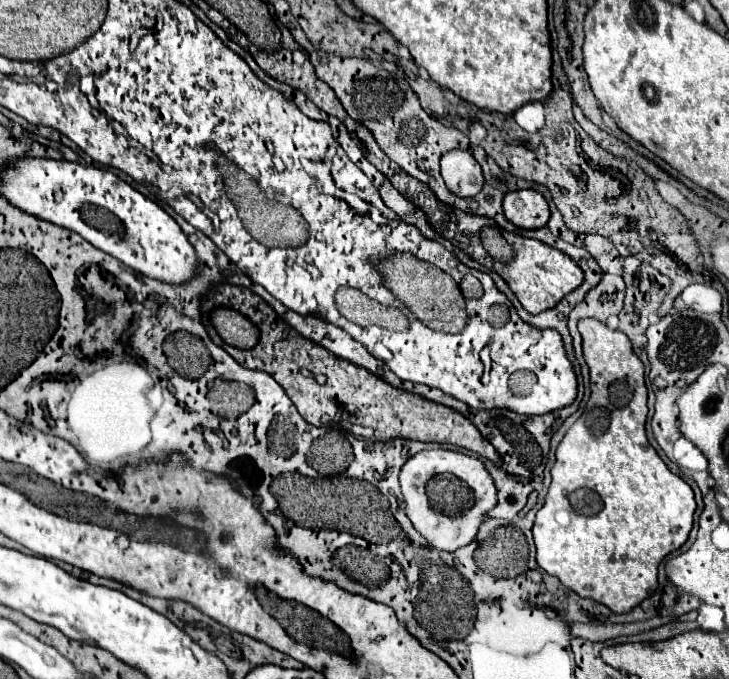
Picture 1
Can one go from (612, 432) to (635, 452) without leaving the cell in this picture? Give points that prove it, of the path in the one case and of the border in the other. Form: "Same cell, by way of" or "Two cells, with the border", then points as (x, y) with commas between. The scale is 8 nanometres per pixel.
Same cell, by way of (623, 438)

